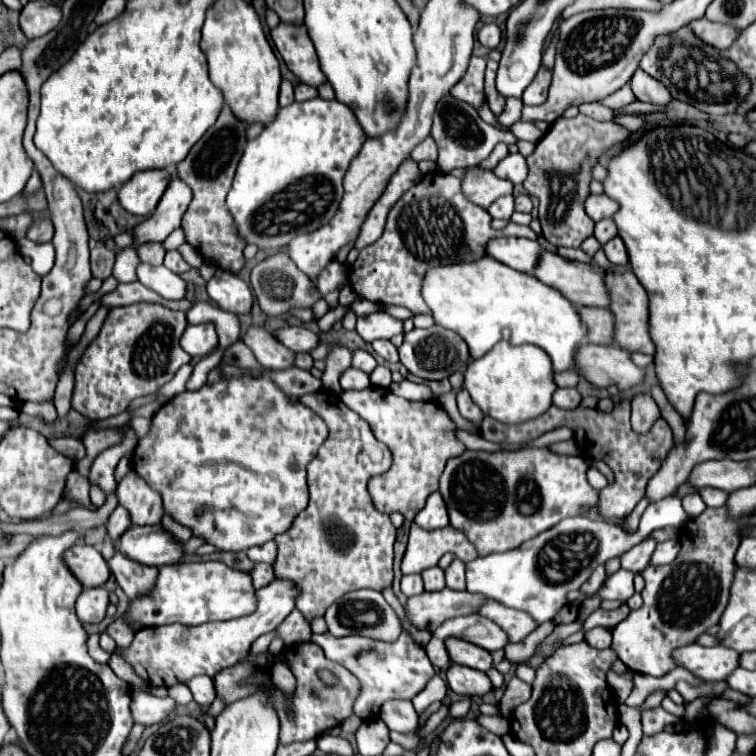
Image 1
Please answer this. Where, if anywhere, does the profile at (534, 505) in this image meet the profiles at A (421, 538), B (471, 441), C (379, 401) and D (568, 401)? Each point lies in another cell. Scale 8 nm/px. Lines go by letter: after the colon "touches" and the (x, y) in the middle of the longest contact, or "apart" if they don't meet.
A: touches (466, 537)
B: touches (485, 451)
C: touches (445, 465)
D: apart

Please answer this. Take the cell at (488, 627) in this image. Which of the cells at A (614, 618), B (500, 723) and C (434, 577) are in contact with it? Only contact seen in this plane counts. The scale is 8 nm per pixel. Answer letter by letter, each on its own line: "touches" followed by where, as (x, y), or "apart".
A: apart
B: apart
C: apart

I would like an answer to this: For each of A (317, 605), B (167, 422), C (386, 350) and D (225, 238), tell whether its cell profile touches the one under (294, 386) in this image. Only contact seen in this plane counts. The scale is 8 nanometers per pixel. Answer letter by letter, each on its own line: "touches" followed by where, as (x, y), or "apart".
A: touches (310, 392)
B: touches (282, 389)
C: apart
D: apart

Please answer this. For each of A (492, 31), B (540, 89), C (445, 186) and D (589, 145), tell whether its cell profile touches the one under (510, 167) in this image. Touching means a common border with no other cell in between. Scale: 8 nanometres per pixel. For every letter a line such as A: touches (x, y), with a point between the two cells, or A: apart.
A: apart
B: apart
C: apart
D: touches (527, 170)

